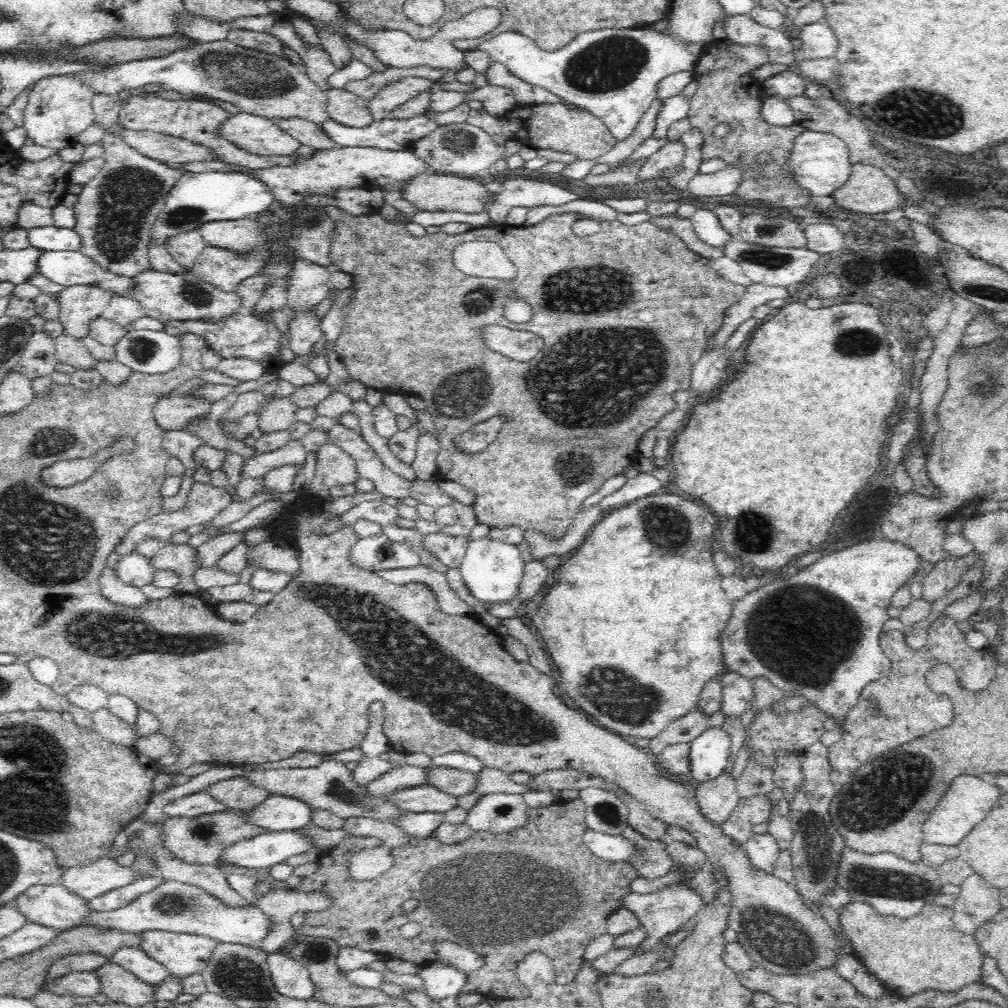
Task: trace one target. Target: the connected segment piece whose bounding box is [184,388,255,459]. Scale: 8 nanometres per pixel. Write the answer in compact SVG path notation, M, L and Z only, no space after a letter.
M236 388L227 398L212 403L211 409L205 415L194 417L185 424L184 429L201 438L204 445L218 450L228 450L230 453L238 453L246 459L254 456L255 448L247 446L242 440L226 437L226 433L220 427L223 414L232 408L240 392L242 390Z

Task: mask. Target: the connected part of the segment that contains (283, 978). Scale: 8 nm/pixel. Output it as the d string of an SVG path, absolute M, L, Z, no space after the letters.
M279 951L267 953L267 963L276 990L288 998L308 1000L314 996L309 970L295 958Z

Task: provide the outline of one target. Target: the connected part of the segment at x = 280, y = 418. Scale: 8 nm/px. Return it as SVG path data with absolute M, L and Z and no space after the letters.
M292 398L267 399L262 410L258 412L259 428L264 432L282 432L288 430L294 422L295 412L298 410L292 403Z

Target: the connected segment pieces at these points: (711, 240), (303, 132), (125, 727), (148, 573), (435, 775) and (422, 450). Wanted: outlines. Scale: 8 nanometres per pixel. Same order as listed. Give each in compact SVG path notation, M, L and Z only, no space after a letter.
M698 206L691 223L698 238L710 246L725 247L735 239L720 225L718 217L712 211L712 206Z
M272 118L282 130L290 136L317 150L337 149L339 144L333 138L328 137L328 133L319 124L303 118Z
M100 708L100 710L93 712L92 727L104 739L126 747L132 748L138 738L133 725L112 714L108 708Z
M136 551L121 556L114 569L124 584L137 587L152 583L157 570L147 556Z
M430 767L429 770L428 785L446 792L450 797L458 798L472 794L478 786L480 774L445 767Z
M418 434L415 459L412 468L416 471L418 481L437 481L436 456L440 450L440 441L434 434Z

